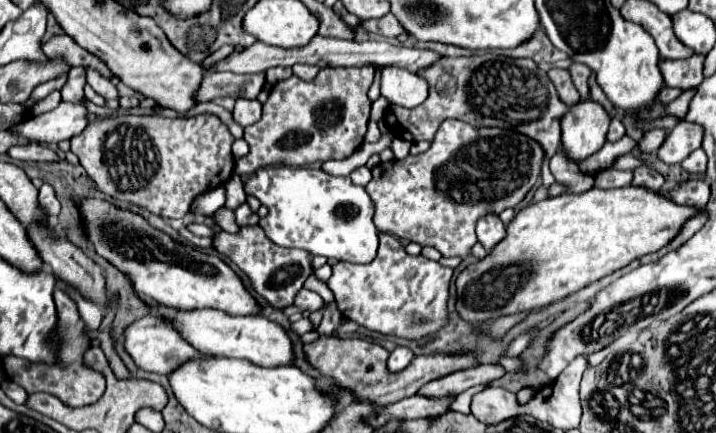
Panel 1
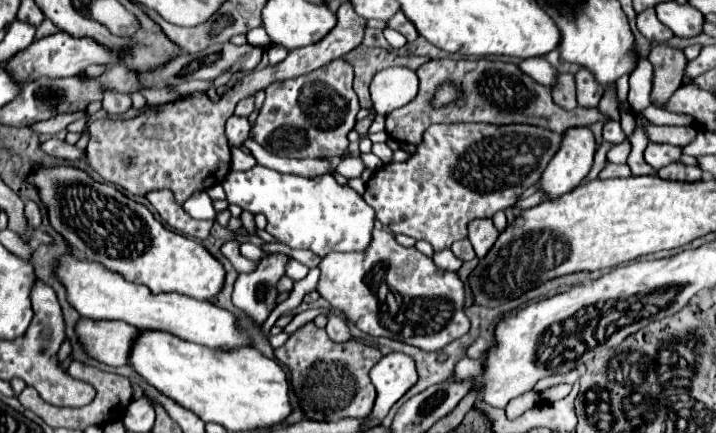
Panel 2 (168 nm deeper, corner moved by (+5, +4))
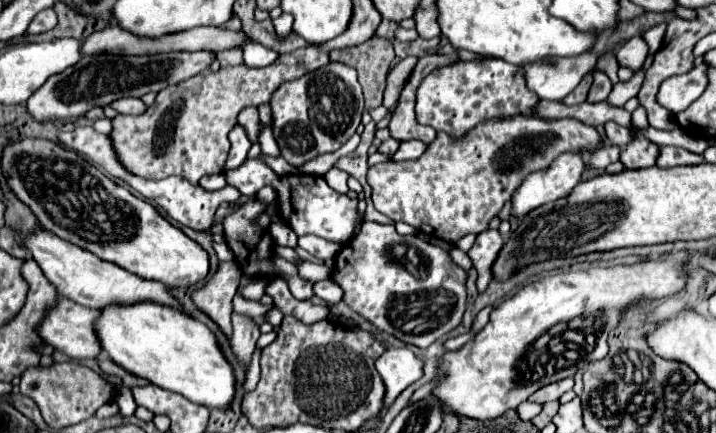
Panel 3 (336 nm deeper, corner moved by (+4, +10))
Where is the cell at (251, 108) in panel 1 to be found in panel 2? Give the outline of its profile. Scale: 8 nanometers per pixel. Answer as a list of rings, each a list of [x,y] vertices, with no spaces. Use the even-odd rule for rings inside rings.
[[[231,116],[227,120],[227,130],[225,130],[225,136],[227,136],[229,146],[241,148],[243,142],[247,140],[247,136],[249,136],[249,130],[251,130],[251,126],[249,126],[249,120],[247,118]]]

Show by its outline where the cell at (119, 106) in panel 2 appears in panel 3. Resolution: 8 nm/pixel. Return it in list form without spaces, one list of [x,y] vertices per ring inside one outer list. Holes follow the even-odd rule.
[[[120,98],[110,104],[120,114],[142,114],[146,110],[146,104],[140,98]]]

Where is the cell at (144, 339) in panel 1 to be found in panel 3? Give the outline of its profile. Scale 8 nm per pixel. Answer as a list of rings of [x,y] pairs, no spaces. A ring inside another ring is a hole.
[[[58,298],[58,304],[50,308],[50,312],[44,318],[44,322],[40,324],[38,332],[46,344],[54,346],[56,350],[62,350],[70,358],[76,358],[76,360],[98,358],[102,352],[102,344],[100,344],[100,338],[96,334],[96,328],[94,328],[94,322],[98,318],[100,318],[100,310],[90,310],[90,308],[84,308],[80,304],[70,302],[66,298]]]

